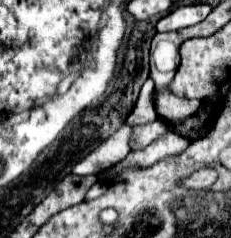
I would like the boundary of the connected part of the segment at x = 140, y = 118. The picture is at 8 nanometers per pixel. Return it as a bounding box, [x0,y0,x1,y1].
[127,78,159,126]

